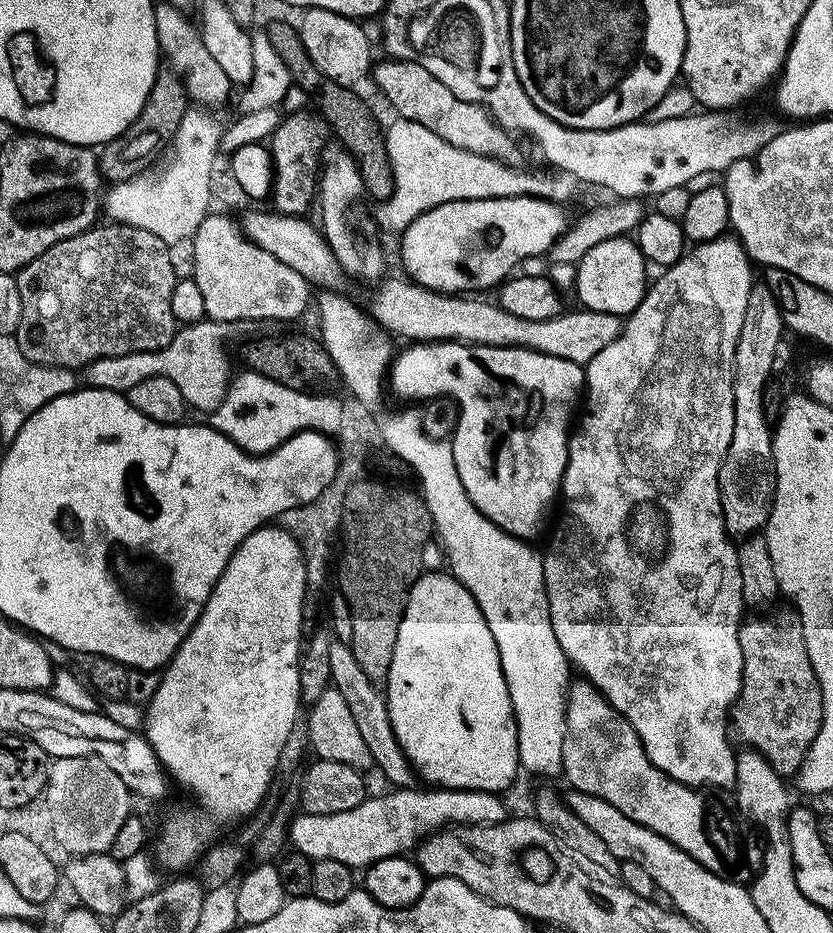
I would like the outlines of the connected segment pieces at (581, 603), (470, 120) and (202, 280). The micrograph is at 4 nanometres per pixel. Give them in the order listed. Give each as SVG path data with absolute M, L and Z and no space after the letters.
M725 234L719 236L717 240L711 240L705 244L697 244L689 247L684 253L684 257L677 262L671 264L670 267L663 269L659 273L660 277L656 281L651 281L650 287L647 289L641 304L637 306L631 315L623 321L618 338L614 338L614 342L610 342L610 346L606 346L606 350L594 354L592 361L586 365L586 403L583 405L582 411L578 416L578 423L571 429L568 437L568 461L564 467L564 483L562 485L562 504L564 500L564 517L560 520L560 525L552 532L552 541L548 544L548 549L543 549L542 559L544 562L544 589L546 590L546 598L550 606L550 622L554 626L554 638L558 638L558 646L564 652L565 658L568 659L569 665L573 669L580 671L579 675L588 683L594 685L604 697L610 702L610 706L614 706L614 710L618 710L630 722L630 726L634 726L634 730L638 734L638 738L642 742L642 746L646 750L646 754L650 758L650 762L654 762L654 766L658 766L658 770L662 770L670 778L674 778L683 784L689 784L690 787L697 790L712 790L708 788L728 788L731 789L736 783L736 757L737 753L732 752L732 748L728 745L728 732L730 736L730 713L736 699L740 697L740 687L742 686L742 646L740 645L740 625L742 617L746 612L746 605L742 594L742 581L739 573L739 558L737 556L737 545L730 539L728 532L724 529L724 515L720 509L720 491L718 490L718 474L720 467L724 461L726 450L730 446L730 438L734 434L734 386L732 385L732 368L734 366L735 346L739 341L739 334L742 329L742 320L745 317L747 302L750 299L750 292L754 285L752 278L753 261L750 259L739 240L731 235Z
M384 58L379 64L380 61L371 69L370 75L387 100L387 107L396 110L399 119L418 122L426 126L426 130L434 130L438 138L467 152L505 162L513 159L511 156L516 152L516 144L512 140L515 139L489 116L484 105L458 98L450 86L438 82L438 78L434 78L434 74L416 60Z
M209 214L191 237L191 279L198 282L206 301L205 317L221 322L237 320L296 320L310 308L310 285L286 262L280 262L244 235L228 214Z

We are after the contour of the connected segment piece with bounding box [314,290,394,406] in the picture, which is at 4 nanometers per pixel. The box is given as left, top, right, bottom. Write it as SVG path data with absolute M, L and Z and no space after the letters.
M324 290L321 293L321 296L317 300L315 297L314 300L314 308L320 311L319 339L340 372L343 387L349 393L357 395L362 402L376 406L380 400L380 391L383 388L385 391L386 377L394 359L394 347L392 348L391 344L393 341L380 330L375 330L376 332L368 336L369 321L366 319L365 311L363 314L358 305L351 304L341 295L341 291Z

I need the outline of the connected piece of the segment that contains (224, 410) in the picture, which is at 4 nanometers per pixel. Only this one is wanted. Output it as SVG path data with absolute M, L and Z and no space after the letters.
M251 370L239 376L229 383L223 402L211 413L210 424L244 451L264 455L299 432L338 432L342 406L336 396L299 392Z

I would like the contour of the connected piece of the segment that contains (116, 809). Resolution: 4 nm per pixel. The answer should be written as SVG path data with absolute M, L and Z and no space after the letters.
M97 756L53 759L43 800L51 811L55 837L73 857L111 853L114 837L133 811L134 803L126 782L122 782L122 778L118 778L118 774L114 774L114 770Z

